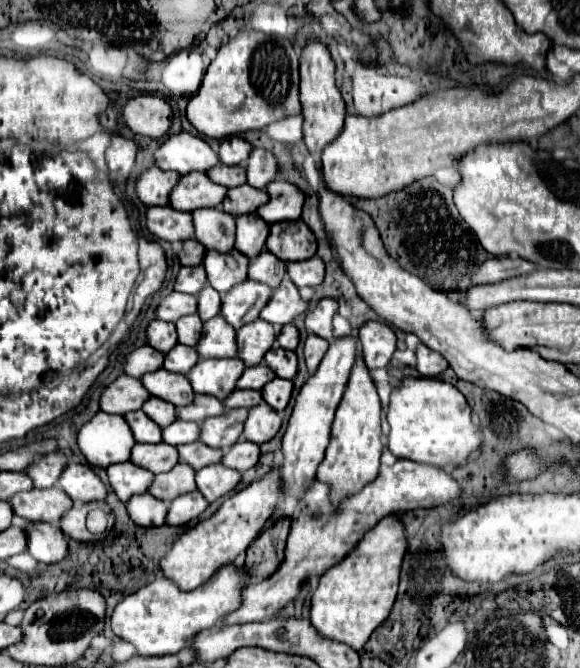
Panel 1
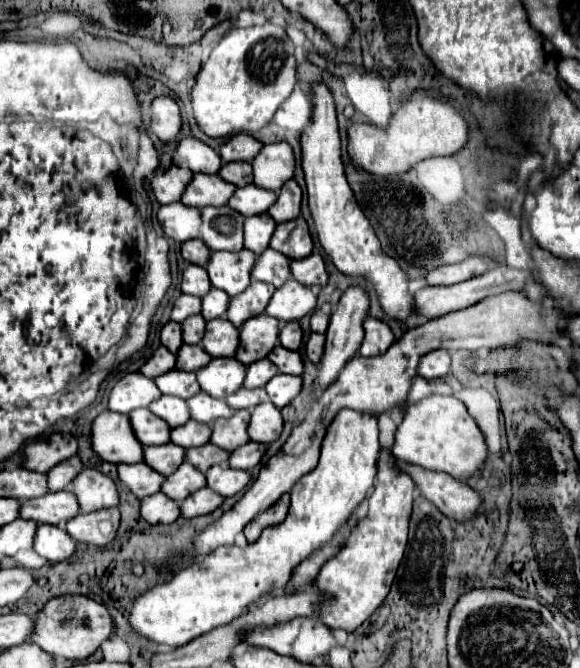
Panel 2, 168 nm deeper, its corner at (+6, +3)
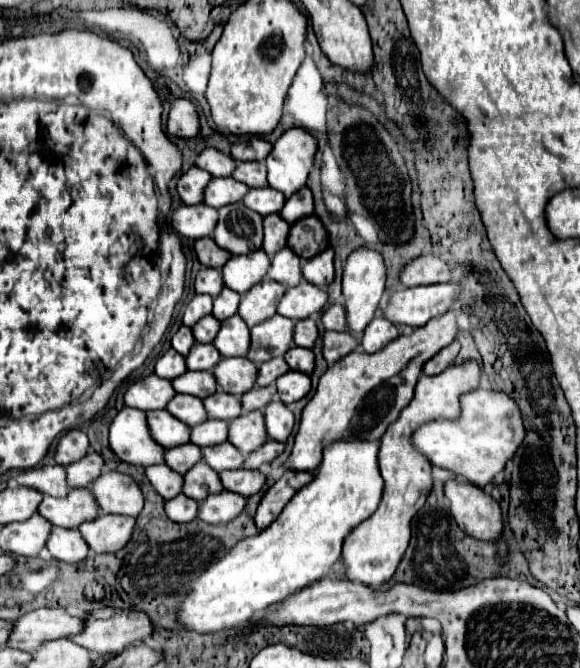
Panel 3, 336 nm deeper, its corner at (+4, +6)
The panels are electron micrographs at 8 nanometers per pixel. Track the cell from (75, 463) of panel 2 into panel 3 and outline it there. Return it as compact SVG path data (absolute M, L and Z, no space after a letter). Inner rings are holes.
M89 450L81 460L65 466L65 470L67 470L67 484L71 488L85 488L101 474L103 458L97 452Z

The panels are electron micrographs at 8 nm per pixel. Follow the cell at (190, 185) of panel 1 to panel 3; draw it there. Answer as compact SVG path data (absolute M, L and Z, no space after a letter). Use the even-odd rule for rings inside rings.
M231 176L229 178L213 178L203 192L203 204L213 206L213 208L221 208L225 204L239 202L247 190L249 190L249 186L233 180Z

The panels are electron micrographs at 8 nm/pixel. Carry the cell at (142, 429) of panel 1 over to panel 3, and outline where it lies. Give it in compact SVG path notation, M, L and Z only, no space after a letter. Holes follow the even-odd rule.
M151 410L147 414L147 426L153 440L163 448L189 442L189 426L171 416L167 410Z

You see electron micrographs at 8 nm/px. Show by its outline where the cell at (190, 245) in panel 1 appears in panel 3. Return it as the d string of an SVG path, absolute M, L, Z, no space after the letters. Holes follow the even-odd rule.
M199 238L195 240L195 254L199 258L199 262L203 266L209 268L221 268L225 264L225 260L229 260L229 252L225 252L223 248L219 248L213 238Z

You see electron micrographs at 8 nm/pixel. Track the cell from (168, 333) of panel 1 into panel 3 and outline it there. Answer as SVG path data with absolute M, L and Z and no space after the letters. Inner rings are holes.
M181 326L181 328L177 330L177 334L171 338L171 346L173 346L179 354L183 354L183 356L187 356L189 348L193 346L193 342L195 342L195 338L193 338L193 334L191 334L191 328L187 328L187 326Z

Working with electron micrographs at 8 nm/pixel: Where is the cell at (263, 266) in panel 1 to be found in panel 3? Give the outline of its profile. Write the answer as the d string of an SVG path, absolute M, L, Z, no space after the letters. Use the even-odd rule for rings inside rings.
M281 248L273 258L271 258L271 268L267 272L267 278L283 284L283 286L293 286L297 280L301 280L301 264L303 260L299 256L293 256L289 248Z

